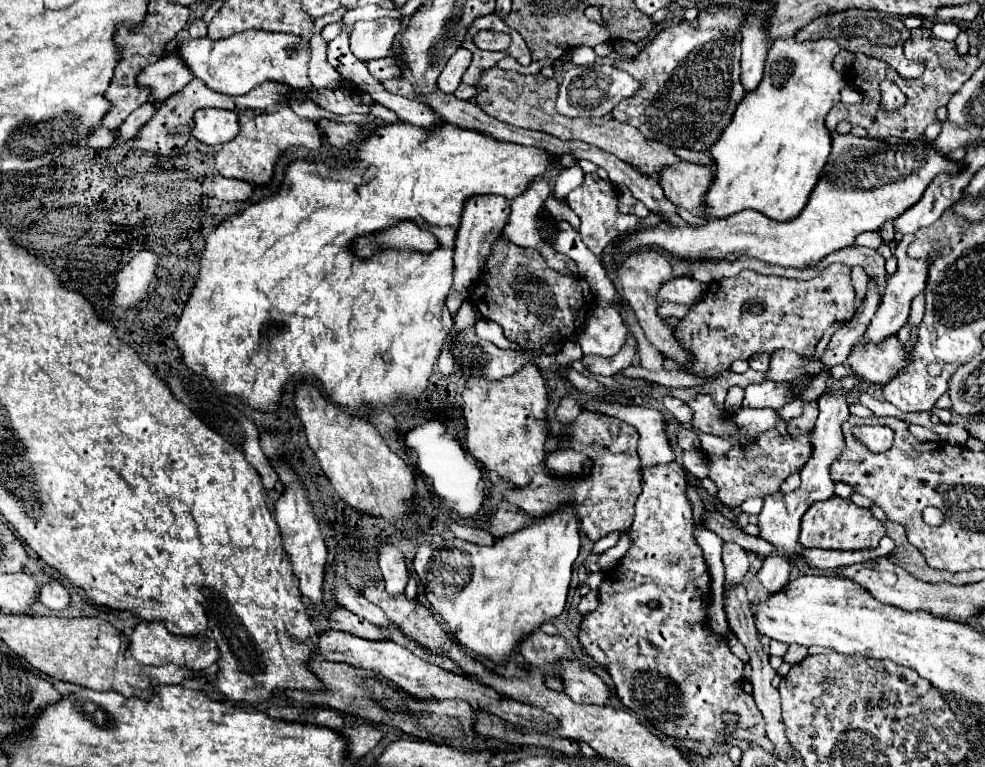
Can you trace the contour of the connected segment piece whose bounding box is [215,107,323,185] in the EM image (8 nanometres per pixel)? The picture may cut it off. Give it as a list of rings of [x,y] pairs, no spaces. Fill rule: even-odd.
[[[277,107],[269,111],[253,111],[247,109],[239,117],[239,135],[225,143],[215,157],[215,169],[219,175],[229,179],[249,181],[251,185],[267,185],[273,177],[275,165],[283,151],[291,147],[305,147],[305,149],[321,149],[323,137],[315,125],[315,121],[297,117],[289,107]]]

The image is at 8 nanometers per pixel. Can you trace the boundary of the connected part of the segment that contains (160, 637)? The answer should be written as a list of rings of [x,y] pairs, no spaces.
[[[139,623],[133,629],[133,635],[129,639],[129,649],[125,651],[127,659],[135,659],[141,665],[167,665],[173,663],[181,669],[189,669],[193,673],[199,673],[203,669],[207,669],[209,665],[213,665],[219,655],[217,655],[217,645],[211,639],[201,639],[201,637],[177,637],[171,635],[163,623]]]

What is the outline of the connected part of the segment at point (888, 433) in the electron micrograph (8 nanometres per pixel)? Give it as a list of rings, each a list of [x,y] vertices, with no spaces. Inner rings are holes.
[[[855,427],[855,437],[871,451],[887,451],[893,443],[893,431],[889,427]]]

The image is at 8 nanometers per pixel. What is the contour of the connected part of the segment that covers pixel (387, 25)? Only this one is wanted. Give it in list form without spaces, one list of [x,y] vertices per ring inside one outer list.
[[[373,19],[373,21],[361,21],[361,27],[355,29],[349,37],[350,49],[352,53],[362,61],[381,59],[391,55],[391,45],[395,35],[401,29],[401,21],[399,19]]]

